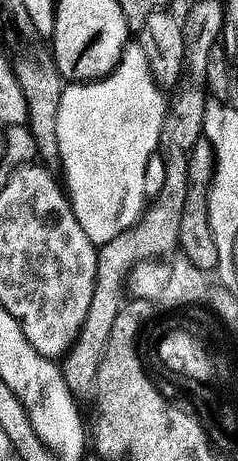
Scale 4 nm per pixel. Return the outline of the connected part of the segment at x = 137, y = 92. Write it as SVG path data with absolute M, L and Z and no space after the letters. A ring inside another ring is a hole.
M138 43L129 44L118 67L102 79L71 83L64 88L57 119L62 180L71 210L75 213L77 223L81 223L81 231L85 231L85 235L97 247L108 245L138 225L149 208L147 172L151 169L151 160L154 157L156 160L164 144L169 118L169 97L167 101L163 93L166 93L164 86L156 81L143 46Z

